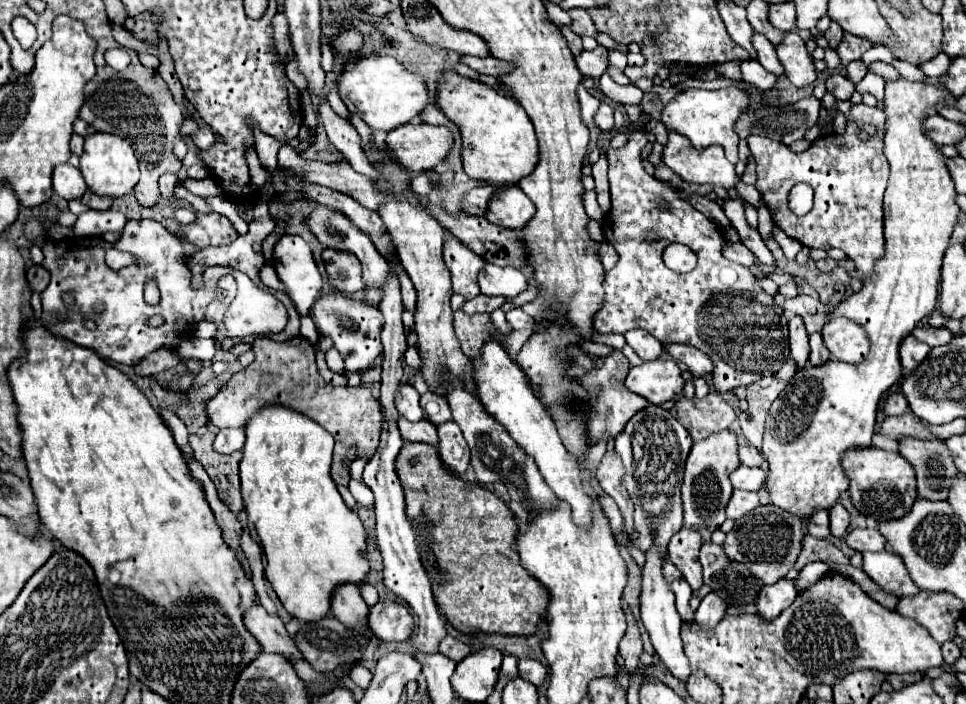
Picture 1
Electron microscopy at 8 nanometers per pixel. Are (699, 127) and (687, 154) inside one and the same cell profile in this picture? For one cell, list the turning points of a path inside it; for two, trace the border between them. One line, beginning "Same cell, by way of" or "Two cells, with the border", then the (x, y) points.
Two cells, with the border (669, 131), (678, 131), (678, 134), (684, 135), (689, 139), (691, 145), (697, 149), (704, 149), (711, 145), (721, 146), (727, 159), (735, 164)

